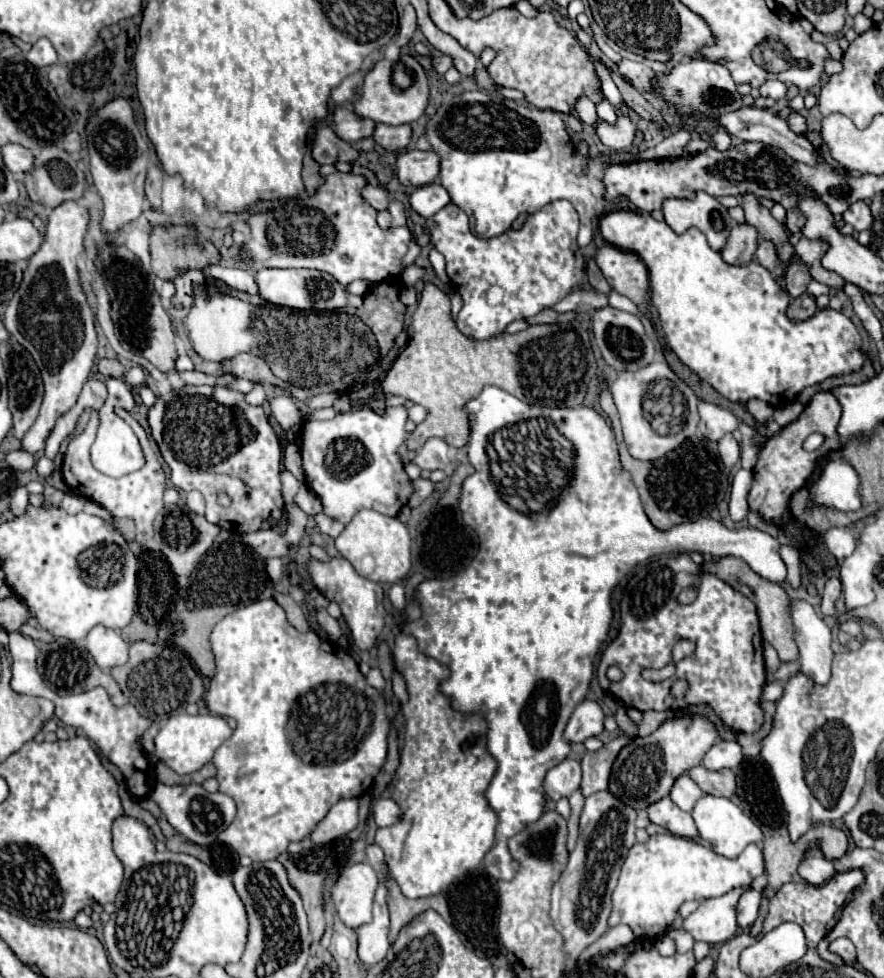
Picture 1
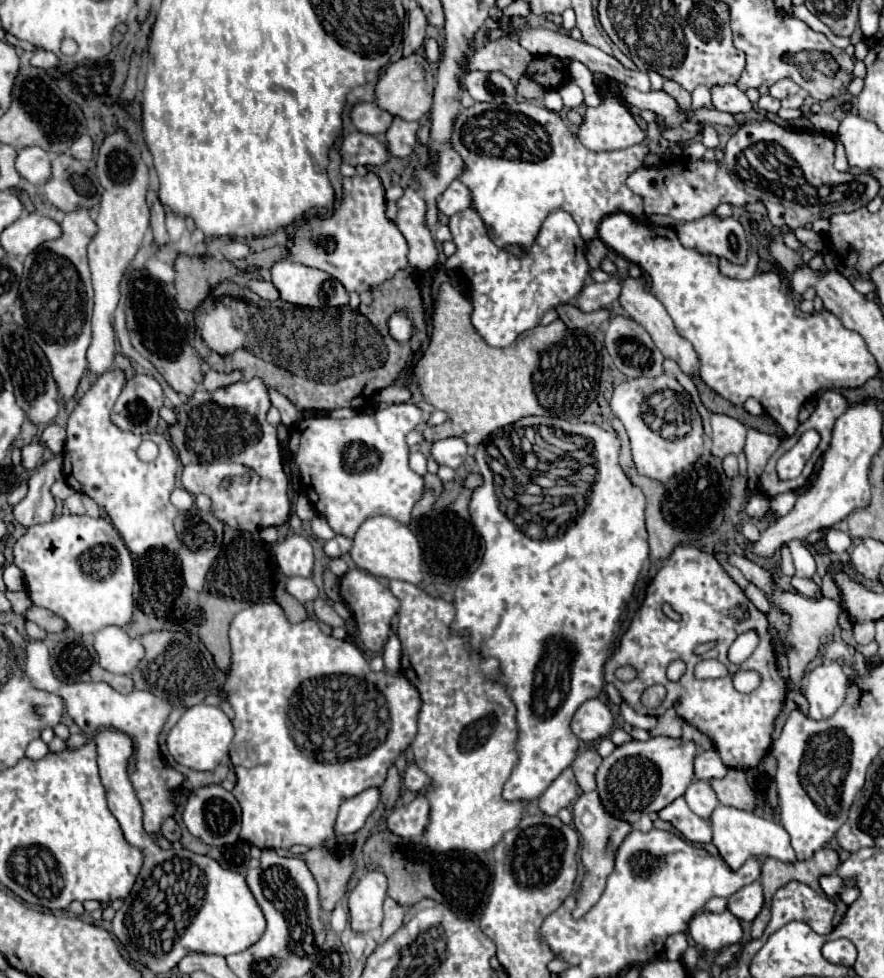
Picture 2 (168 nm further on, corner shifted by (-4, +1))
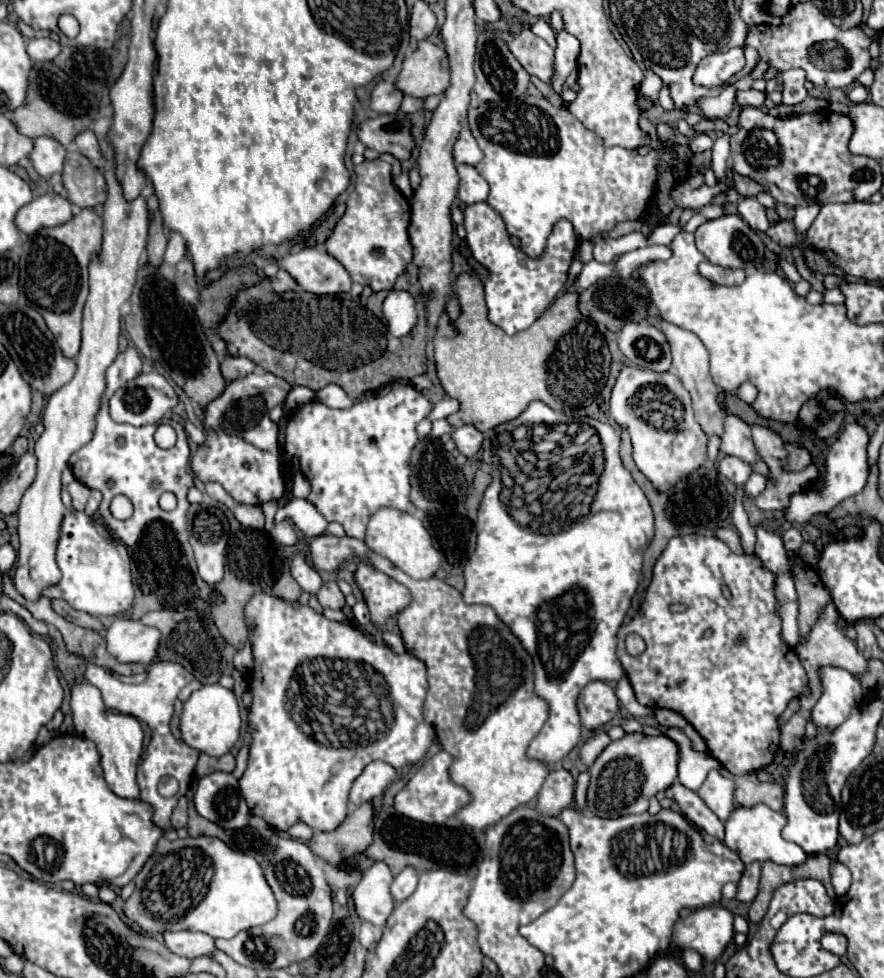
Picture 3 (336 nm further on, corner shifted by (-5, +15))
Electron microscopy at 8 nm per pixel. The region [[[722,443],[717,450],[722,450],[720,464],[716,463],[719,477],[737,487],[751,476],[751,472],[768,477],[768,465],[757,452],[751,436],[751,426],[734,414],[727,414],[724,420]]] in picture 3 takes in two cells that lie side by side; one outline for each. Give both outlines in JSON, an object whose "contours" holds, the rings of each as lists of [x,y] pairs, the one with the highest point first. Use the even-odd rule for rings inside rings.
{"contours":[[[[727,414],[724,420],[722,443],[717,450],[722,450],[722,456],[729,455],[749,464],[751,472],[768,477],[768,465],[764,463],[757,452],[751,436],[751,426],[734,414]]],[[[725,455],[720,456],[720,458],[722,459],[720,460],[720,464],[715,464],[717,472],[719,472],[719,477],[726,482],[726,478],[728,478],[730,482],[733,482],[732,486],[734,486],[734,488],[745,484],[751,476],[749,464],[745,464],[743,460],[734,456]]]]}

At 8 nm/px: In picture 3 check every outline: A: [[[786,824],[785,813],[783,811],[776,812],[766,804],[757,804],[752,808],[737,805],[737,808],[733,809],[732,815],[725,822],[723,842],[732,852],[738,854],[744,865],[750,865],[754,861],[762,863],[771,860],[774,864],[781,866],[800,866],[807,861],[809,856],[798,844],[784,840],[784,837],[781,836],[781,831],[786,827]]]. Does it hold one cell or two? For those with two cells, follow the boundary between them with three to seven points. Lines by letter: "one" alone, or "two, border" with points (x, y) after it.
A: one

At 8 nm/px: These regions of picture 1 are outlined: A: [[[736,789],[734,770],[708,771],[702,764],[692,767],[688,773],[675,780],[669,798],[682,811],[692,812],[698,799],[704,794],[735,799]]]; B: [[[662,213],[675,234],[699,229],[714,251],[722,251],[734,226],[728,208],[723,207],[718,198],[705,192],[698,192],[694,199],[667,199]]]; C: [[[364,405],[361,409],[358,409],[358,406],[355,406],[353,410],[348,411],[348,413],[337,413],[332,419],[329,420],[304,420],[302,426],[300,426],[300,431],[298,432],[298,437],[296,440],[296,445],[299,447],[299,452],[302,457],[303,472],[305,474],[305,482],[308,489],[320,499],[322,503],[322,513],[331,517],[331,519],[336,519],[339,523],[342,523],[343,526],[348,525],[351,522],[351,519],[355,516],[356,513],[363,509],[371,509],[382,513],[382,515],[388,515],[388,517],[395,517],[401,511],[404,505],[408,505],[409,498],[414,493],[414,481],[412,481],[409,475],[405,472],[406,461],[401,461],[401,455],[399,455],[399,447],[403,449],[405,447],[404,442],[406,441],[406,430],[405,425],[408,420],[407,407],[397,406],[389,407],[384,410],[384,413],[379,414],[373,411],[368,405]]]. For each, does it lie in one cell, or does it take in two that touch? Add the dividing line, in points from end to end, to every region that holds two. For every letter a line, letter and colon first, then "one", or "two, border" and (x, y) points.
A: two, border (685, 774), (695, 784), (703, 794)
B: one
C: one

